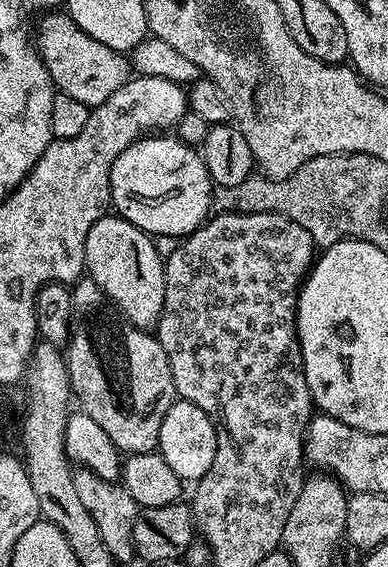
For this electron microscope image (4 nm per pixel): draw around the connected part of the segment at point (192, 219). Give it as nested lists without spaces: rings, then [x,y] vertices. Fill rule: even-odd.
[[[157,136],[138,138],[111,164],[111,206],[120,217],[150,236],[162,234],[180,240],[210,217],[215,187],[205,159],[188,141],[177,136],[153,137]]]

